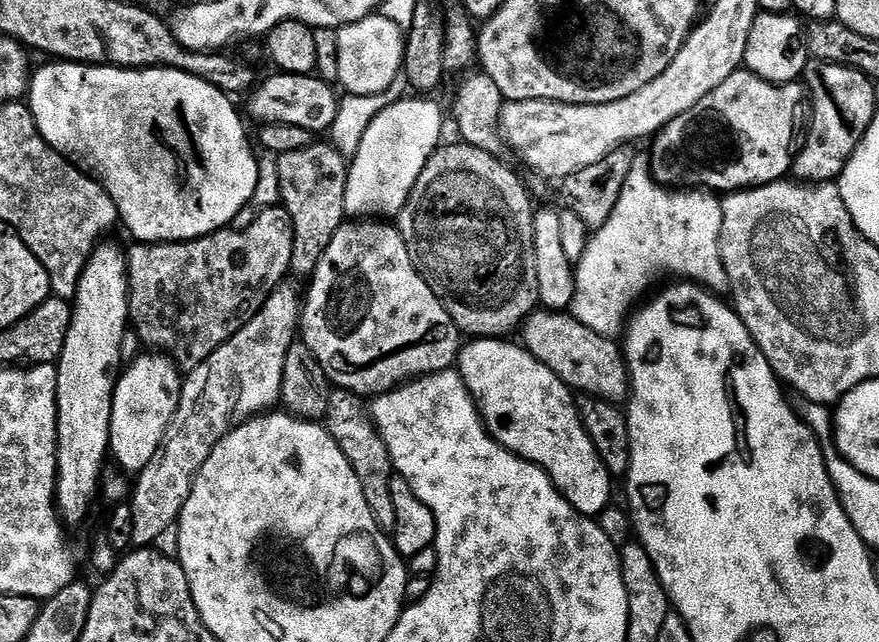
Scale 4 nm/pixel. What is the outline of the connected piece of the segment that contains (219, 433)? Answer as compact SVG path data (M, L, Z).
M277 286L268 293L267 300L256 313L235 332L227 342L218 346L202 363L187 373L180 390L180 401L176 403L176 412L168 429L164 431L163 445L156 451L154 458L139 473L138 490L130 496L132 505L130 511L132 522L130 525L130 540L136 546L148 546L159 541L163 532L169 531L180 515L184 499L192 488L192 478L196 471L204 465L212 447L217 444L230 429L245 420L261 414L267 414L281 403L282 370L284 359L289 348L292 347L298 336L298 321L302 316L302 304L296 300L296 292L292 288Z

